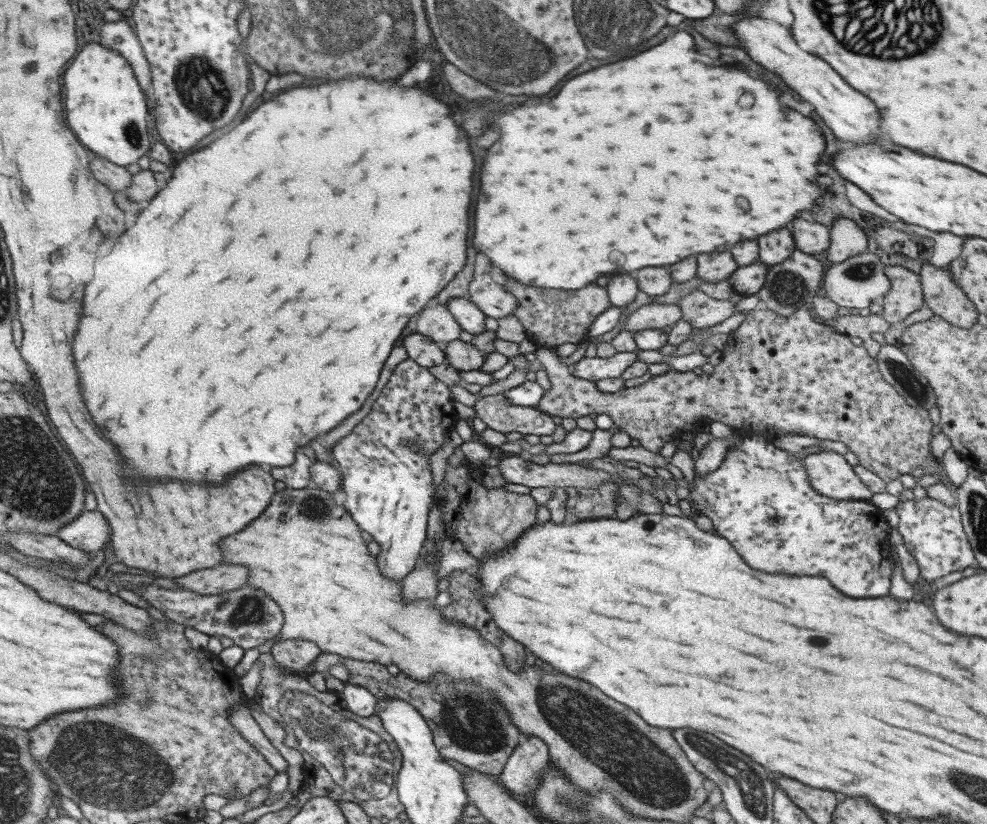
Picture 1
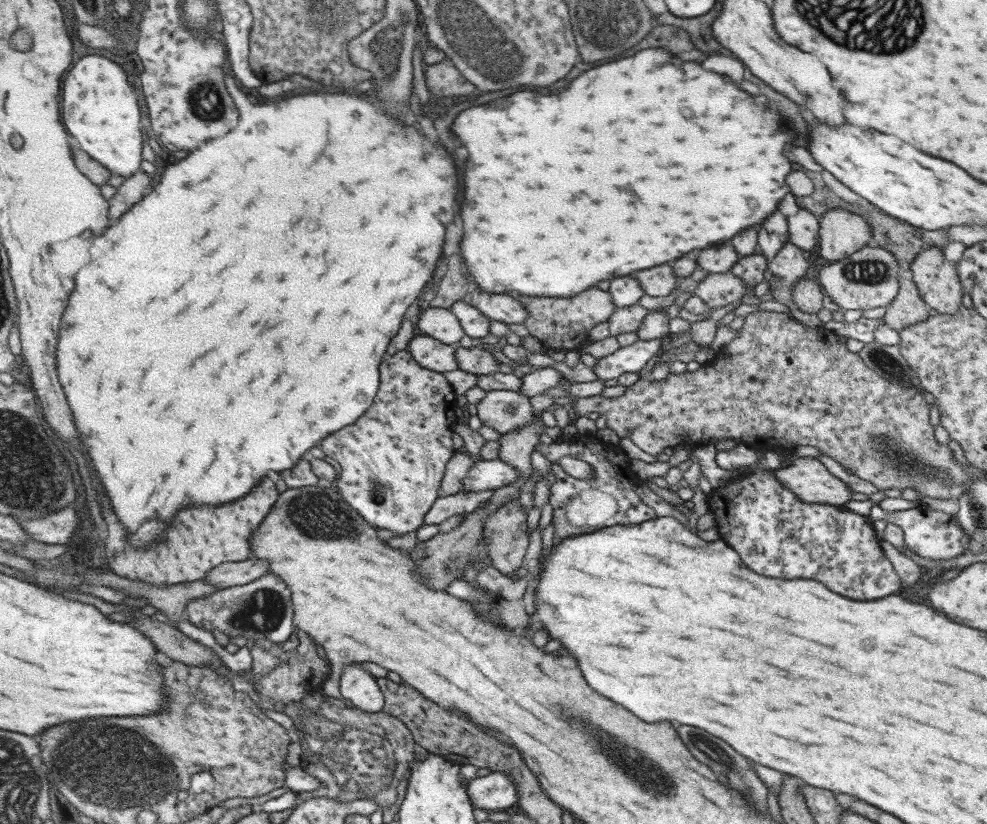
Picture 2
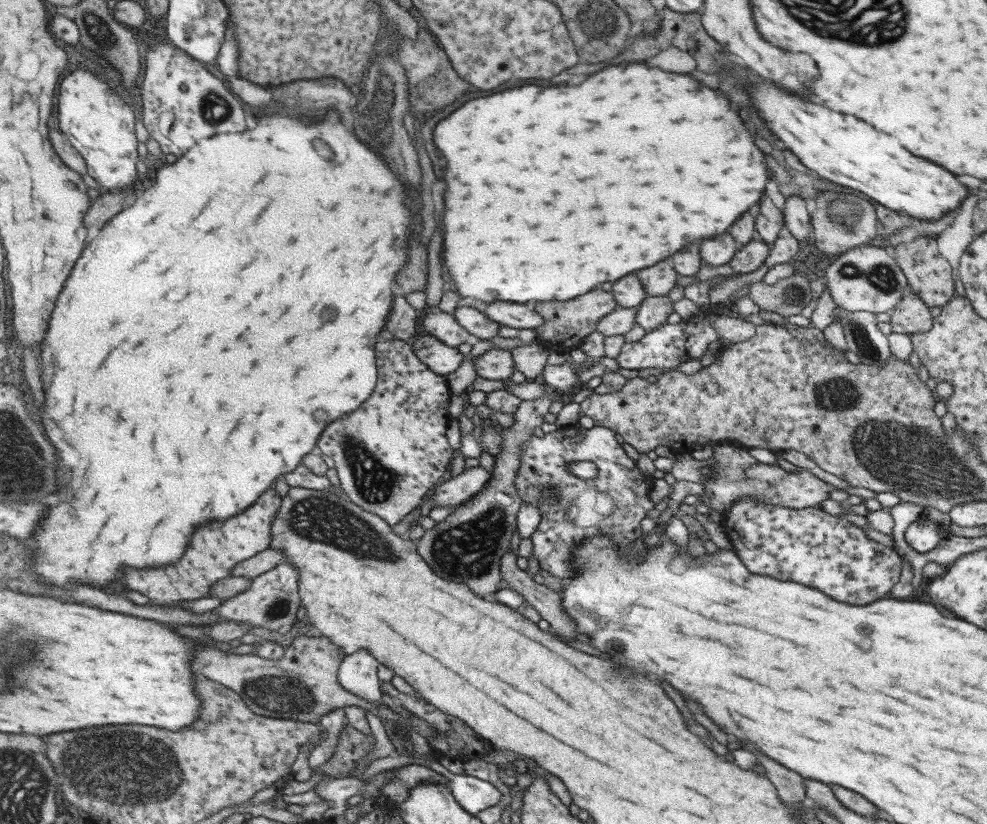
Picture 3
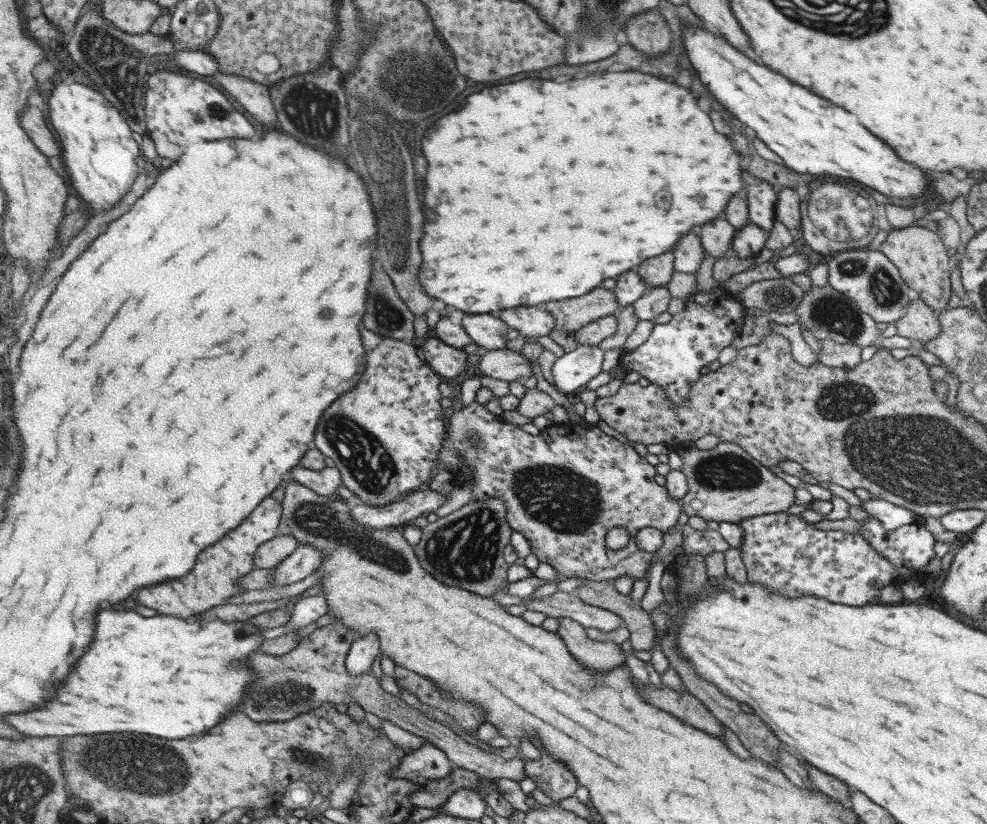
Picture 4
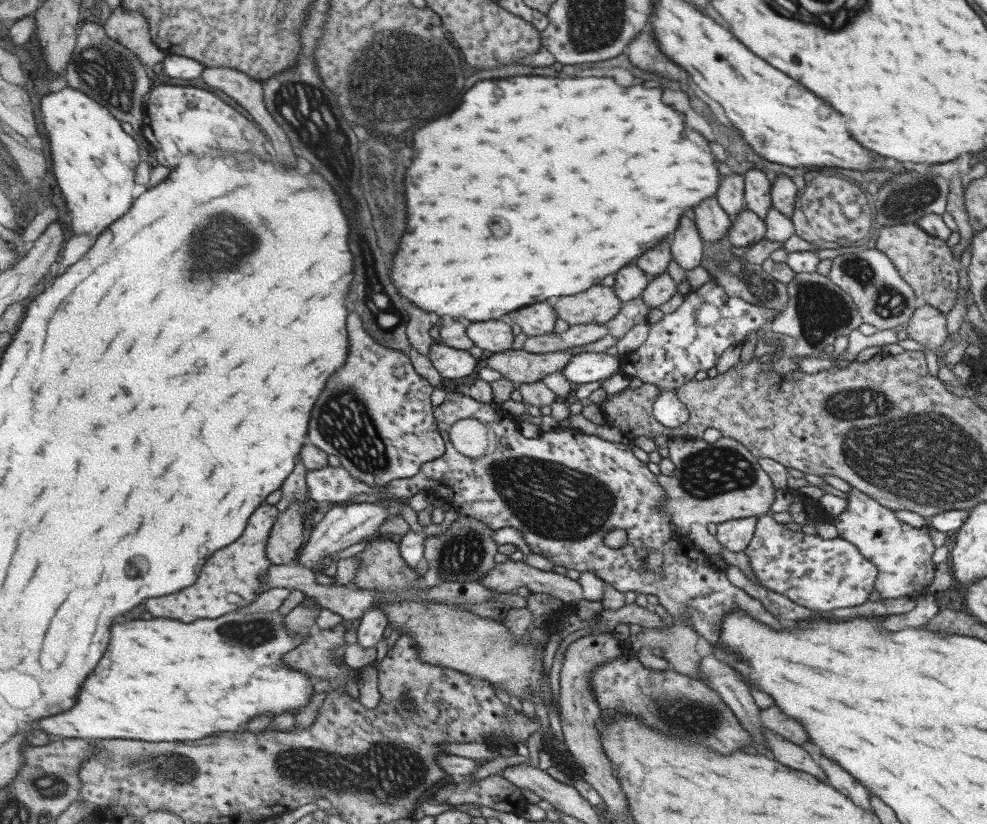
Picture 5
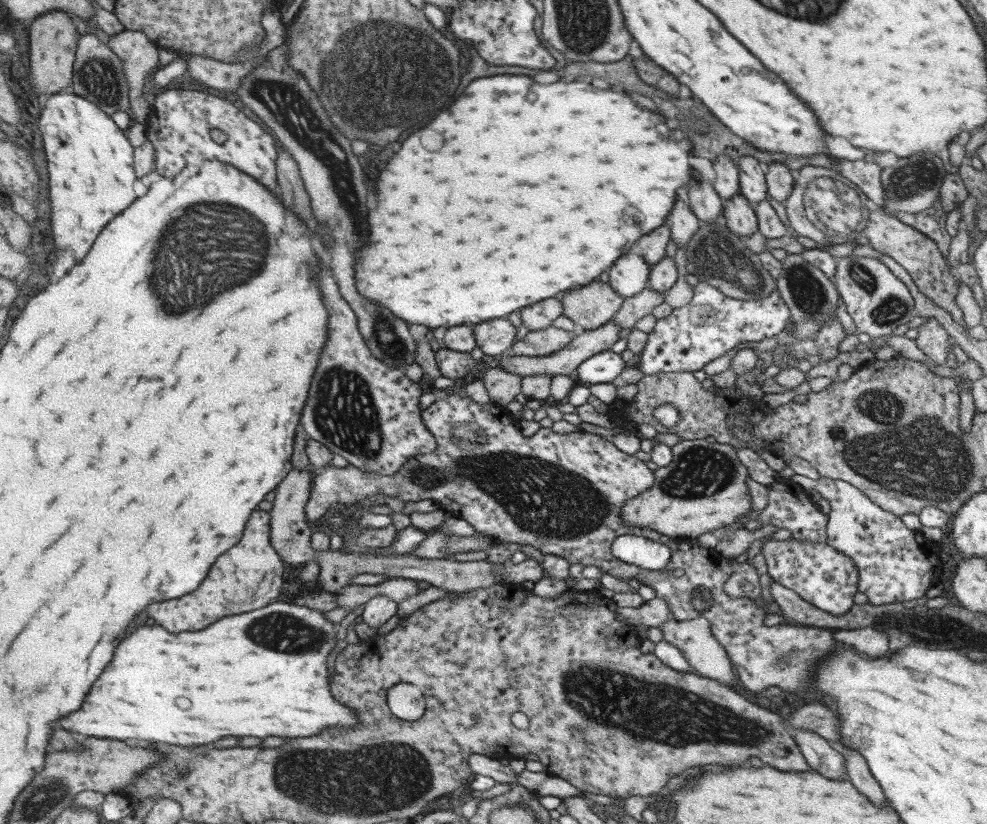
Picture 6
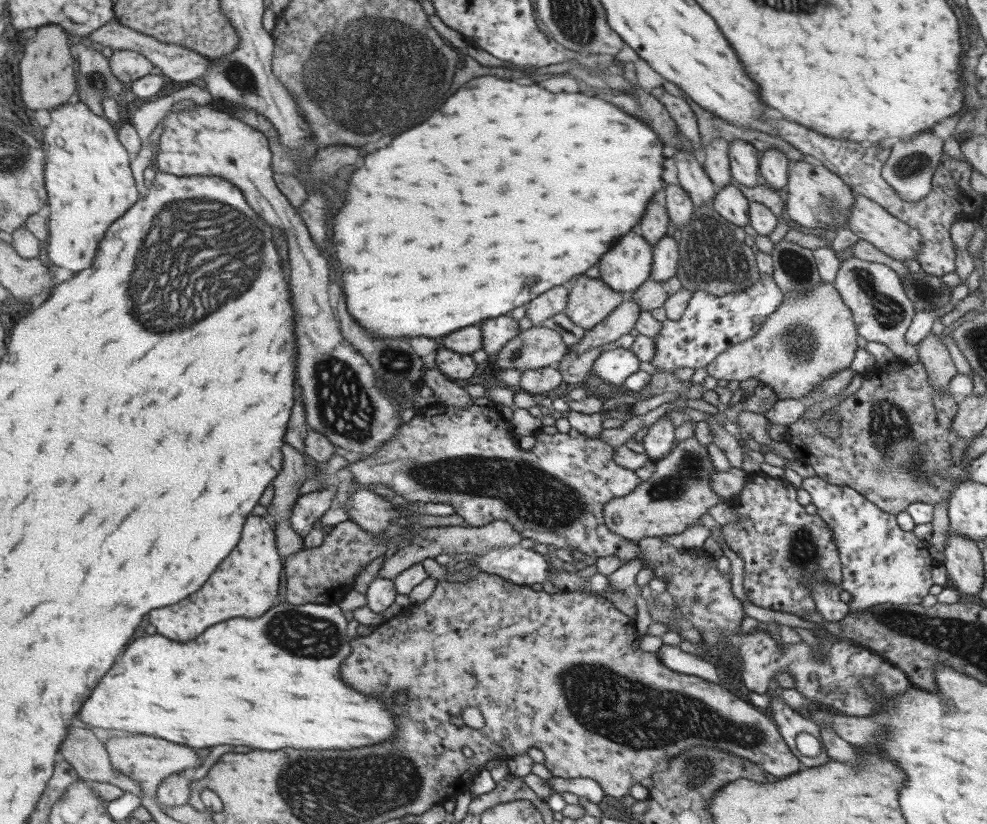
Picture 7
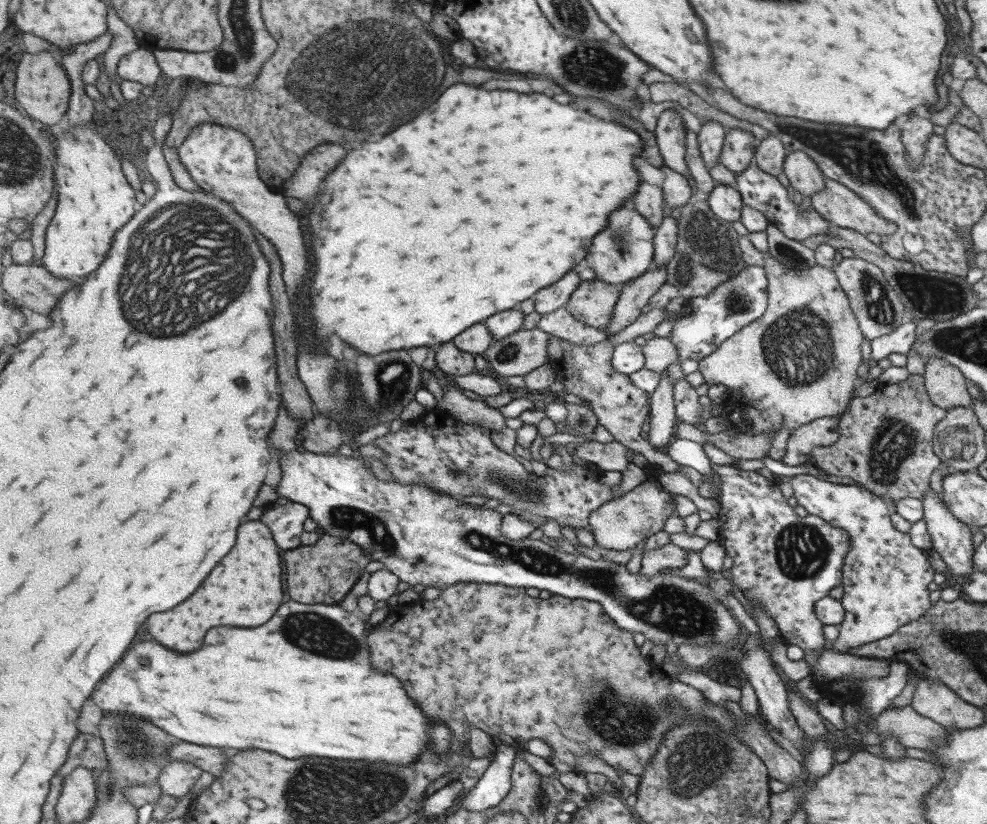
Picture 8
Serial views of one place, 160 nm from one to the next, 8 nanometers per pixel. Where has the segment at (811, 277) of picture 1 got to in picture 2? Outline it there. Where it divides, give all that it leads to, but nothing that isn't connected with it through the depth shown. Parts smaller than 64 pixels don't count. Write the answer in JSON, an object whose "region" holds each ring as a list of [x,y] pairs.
{"region":[[[785,243],[775,256],[768,259],[763,272],[763,281],[767,281],[769,285],[767,293],[775,302],[784,304],[791,310],[795,310],[795,303],[790,295],[791,287],[803,279],[809,268],[801,251],[794,244]]]}

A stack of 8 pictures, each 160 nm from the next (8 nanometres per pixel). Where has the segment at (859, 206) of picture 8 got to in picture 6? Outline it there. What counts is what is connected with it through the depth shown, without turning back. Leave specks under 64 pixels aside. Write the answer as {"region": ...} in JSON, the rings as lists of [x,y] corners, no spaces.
{"region":[[[881,209],[871,211],[867,221],[862,222],[859,238],[877,252],[893,258],[908,272],[913,284],[921,294],[930,298],[939,308],[949,312],[953,321],[964,328],[962,312],[953,301],[957,291],[955,286],[957,278],[954,273],[950,273],[944,256],[930,238],[909,225],[903,224],[895,216],[885,214]]]}

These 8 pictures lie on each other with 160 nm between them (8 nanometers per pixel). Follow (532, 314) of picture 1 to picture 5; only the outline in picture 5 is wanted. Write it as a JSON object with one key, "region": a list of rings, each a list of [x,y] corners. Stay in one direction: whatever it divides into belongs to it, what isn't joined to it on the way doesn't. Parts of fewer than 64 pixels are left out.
{"region":[[[594,285],[571,296],[553,298],[551,307],[561,320],[573,325],[605,324],[620,309],[620,301],[611,287]]]}

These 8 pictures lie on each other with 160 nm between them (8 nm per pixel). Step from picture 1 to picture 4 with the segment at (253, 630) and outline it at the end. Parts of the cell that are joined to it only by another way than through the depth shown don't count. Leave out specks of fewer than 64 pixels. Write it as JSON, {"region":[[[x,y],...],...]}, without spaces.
{"region":[[[300,545],[295,553],[274,568],[272,586],[287,586],[309,578],[321,566],[324,558],[327,558],[327,555],[321,549]]]}

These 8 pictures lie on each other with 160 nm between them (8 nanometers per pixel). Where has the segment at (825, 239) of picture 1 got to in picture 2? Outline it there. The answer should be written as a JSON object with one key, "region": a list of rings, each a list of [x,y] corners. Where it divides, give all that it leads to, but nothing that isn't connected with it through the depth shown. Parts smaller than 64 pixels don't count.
{"region":[[[799,208],[796,214],[786,216],[786,225],[788,242],[799,250],[811,250],[815,248],[815,244],[818,244],[819,223],[807,209]]]}

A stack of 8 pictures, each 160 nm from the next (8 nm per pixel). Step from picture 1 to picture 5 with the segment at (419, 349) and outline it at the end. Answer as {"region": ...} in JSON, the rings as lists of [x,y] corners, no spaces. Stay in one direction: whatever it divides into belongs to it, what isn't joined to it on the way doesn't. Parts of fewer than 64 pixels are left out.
{"region":[[[441,341],[432,344],[429,358],[443,378],[463,378],[475,372],[478,360],[467,350],[457,350]]]}

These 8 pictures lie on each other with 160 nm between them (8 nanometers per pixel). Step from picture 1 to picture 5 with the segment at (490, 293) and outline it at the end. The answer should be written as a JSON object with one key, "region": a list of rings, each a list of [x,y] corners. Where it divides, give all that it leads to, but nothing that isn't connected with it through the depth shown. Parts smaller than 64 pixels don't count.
{"region":[[[539,302],[521,308],[519,312],[511,312],[511,322],[517,324],[527,337],[539,336],[552,332],[557,313],[551,307],[551,302]]]}

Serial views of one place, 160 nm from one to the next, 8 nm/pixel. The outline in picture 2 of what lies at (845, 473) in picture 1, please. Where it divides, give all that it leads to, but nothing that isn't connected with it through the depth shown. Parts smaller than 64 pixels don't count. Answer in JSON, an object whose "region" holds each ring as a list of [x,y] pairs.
{"region":[[[794,457],[790,465],[773,470],[775,482],[788,488],[803,504],[840,507],[851,501],[851,490],[830,475],[815,457]]]}

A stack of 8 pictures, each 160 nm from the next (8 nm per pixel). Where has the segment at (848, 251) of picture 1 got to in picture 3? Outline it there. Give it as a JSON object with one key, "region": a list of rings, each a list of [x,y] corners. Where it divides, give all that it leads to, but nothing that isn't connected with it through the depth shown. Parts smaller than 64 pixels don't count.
{"region":[[[822,191],[814,198],[815,209],[809,214],[813,244],[820,252],[831,258],[850,248],[867,245],[877,234],[886,235],[883,226],[876,221],[874,208],[869,200],[851,194]]]}

